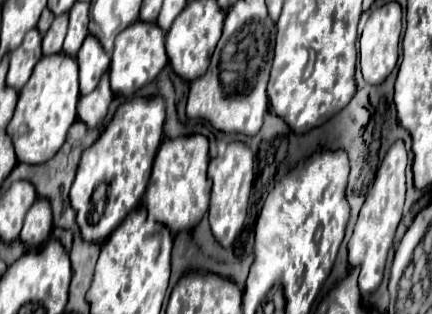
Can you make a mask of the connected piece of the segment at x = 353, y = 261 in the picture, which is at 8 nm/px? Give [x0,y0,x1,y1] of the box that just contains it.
[349,141,407,293]

